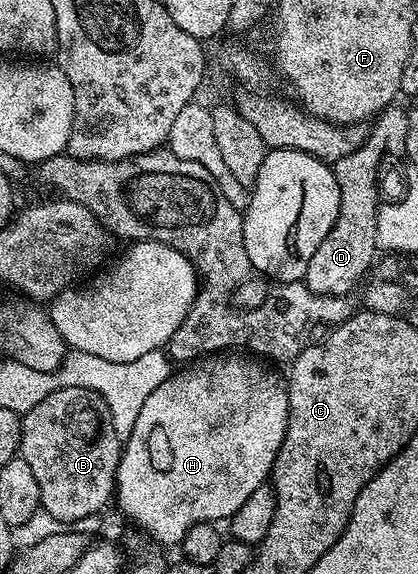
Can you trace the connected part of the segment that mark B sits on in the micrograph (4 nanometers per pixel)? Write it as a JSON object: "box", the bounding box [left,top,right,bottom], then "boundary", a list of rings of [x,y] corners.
{"box":[18,387,121,523],"boundary":[[[66,387],[46,395],[20,419],[18,456],[26,459],[38,482],[41,510],[65,523],[96,517],[108,501],[110,505],[116,492],[121,448],[106,403],[82,387]]]}

